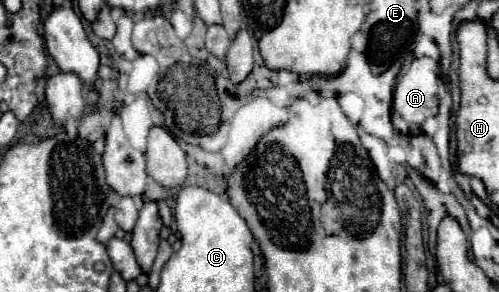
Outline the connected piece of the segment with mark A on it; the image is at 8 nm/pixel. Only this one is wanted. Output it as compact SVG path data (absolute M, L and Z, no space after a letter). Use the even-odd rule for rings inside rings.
M431 57L413 59L407 71L397 79L393 109L409 123L421 125L437 113L437 71L439 63Z

